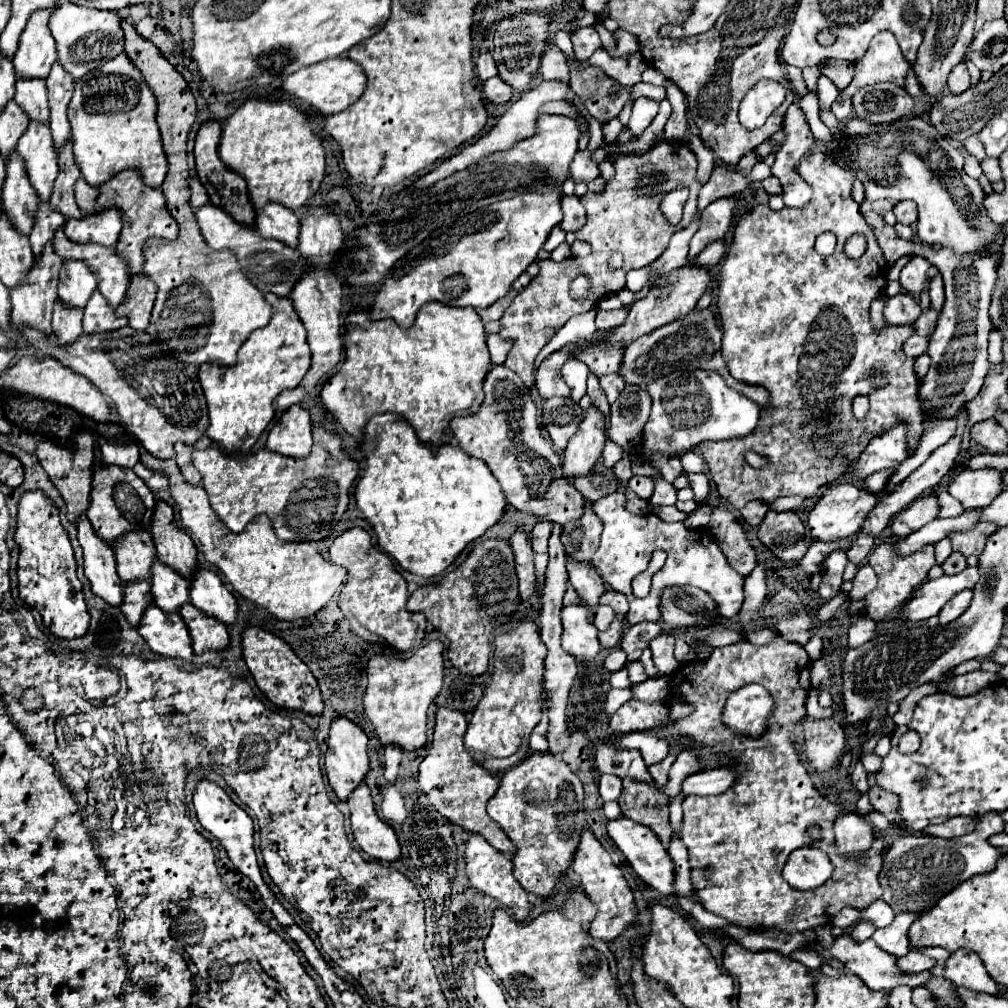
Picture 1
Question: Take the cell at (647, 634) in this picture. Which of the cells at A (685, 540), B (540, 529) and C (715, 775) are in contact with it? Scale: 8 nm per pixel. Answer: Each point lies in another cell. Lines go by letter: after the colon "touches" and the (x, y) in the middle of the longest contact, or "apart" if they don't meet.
A: touches (647, 620)
B: apart
C: apart

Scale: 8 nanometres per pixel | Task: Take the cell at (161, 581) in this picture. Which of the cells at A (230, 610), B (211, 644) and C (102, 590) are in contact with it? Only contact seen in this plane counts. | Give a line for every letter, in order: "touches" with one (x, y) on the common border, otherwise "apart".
A: touches (189, 592)
B: touches (182, 606)
C: apart

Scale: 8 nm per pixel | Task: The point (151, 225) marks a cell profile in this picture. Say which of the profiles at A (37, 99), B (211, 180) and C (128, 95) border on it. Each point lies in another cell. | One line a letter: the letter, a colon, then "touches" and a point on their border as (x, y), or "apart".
A: apart
B: apart
C: touches (140, 177)

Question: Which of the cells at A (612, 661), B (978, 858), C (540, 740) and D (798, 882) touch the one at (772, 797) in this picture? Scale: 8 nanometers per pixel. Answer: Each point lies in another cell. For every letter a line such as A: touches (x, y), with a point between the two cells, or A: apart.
A: apart
B: touches (881, 867)
C: apart
D: touches (809, 888)

